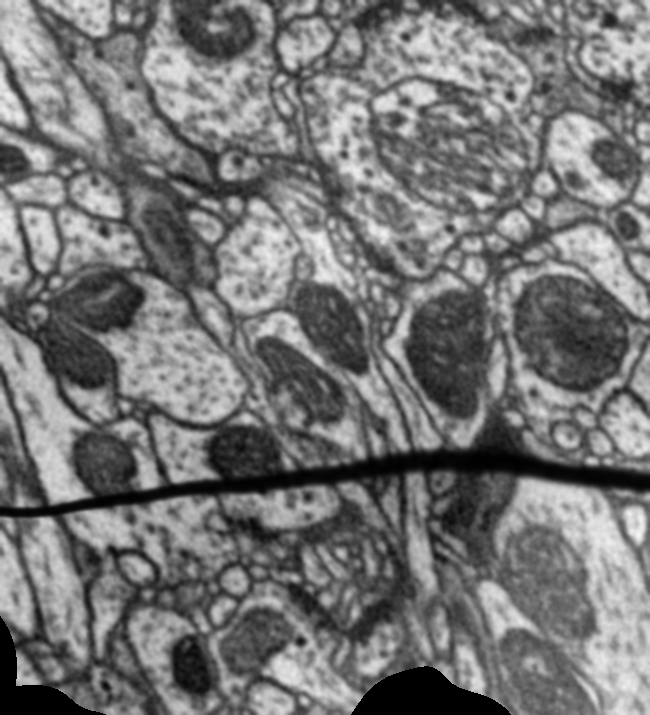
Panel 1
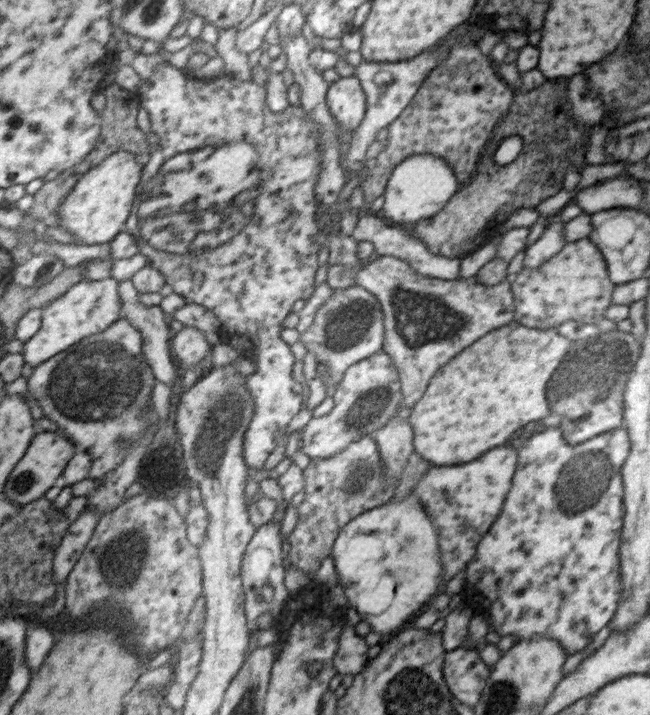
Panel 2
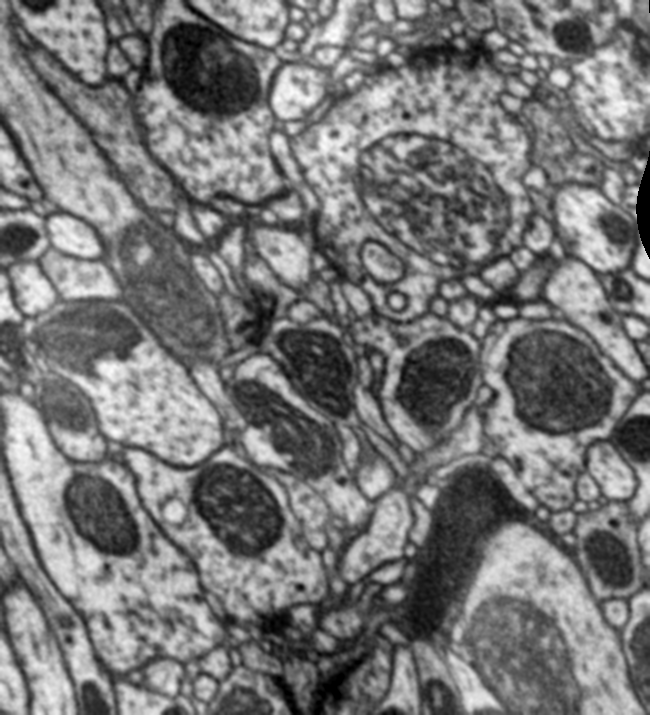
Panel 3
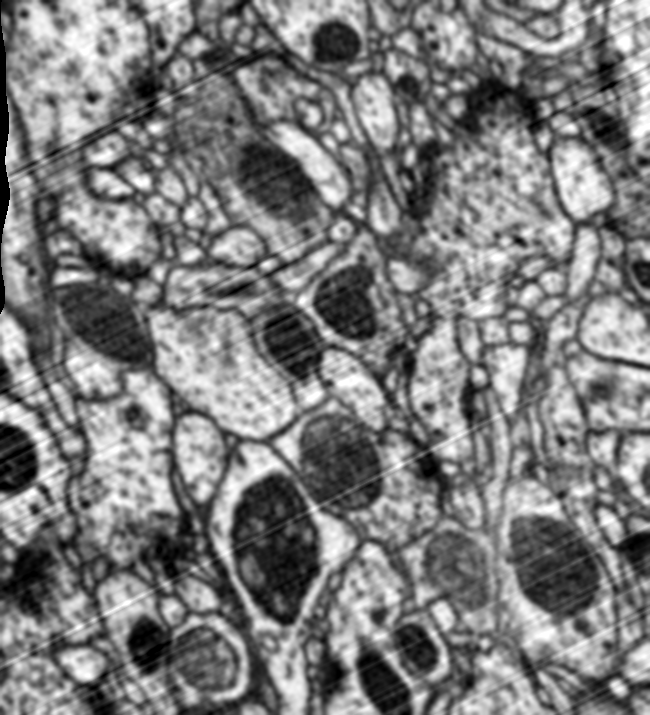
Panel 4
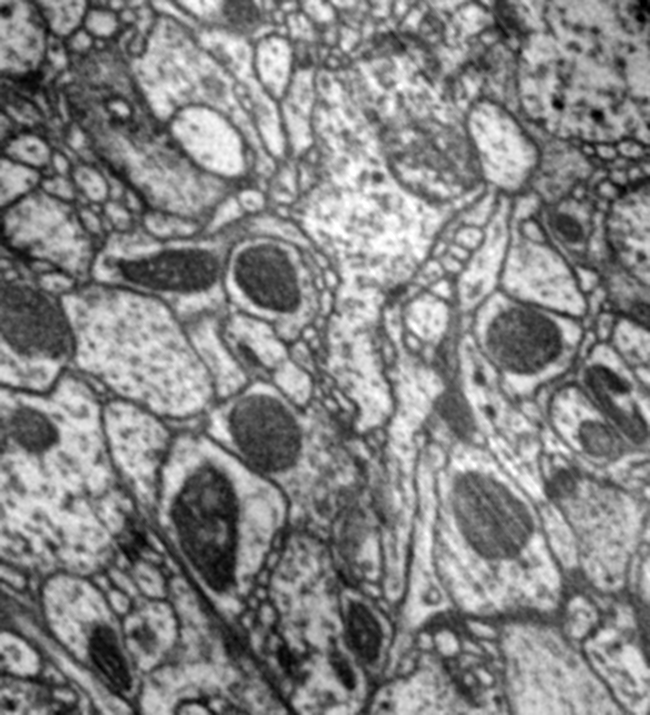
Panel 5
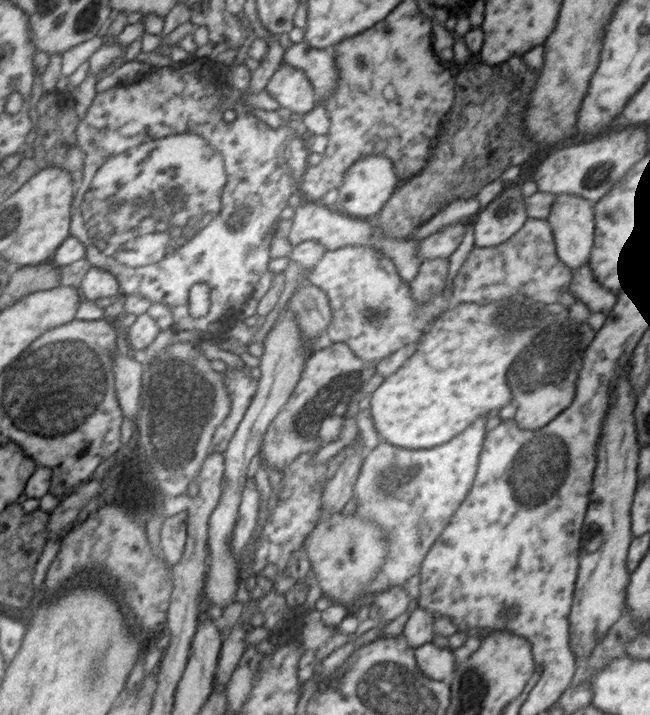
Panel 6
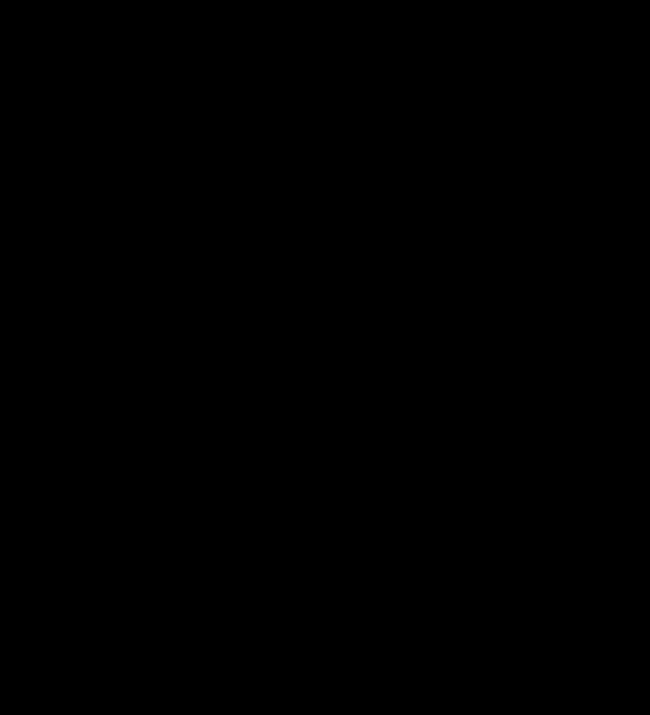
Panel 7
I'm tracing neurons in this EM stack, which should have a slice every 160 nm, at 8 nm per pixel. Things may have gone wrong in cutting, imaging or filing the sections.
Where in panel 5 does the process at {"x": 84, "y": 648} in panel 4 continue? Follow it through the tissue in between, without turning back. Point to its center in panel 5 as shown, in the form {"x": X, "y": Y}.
{"x": 7, "y": 651}

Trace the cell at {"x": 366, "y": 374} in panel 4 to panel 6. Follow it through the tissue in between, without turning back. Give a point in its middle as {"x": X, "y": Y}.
{"x": 331, "y": 387}

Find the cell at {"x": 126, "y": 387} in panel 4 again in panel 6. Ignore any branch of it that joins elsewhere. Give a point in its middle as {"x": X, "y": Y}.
{"x": 508, "y": 562}

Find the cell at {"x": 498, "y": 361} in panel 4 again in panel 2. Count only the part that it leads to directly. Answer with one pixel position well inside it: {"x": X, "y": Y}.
{"x": 189, "y": 346}

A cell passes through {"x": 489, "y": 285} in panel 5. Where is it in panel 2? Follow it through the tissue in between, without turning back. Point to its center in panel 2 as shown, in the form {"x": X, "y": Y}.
{"x": 149, "y": 321}

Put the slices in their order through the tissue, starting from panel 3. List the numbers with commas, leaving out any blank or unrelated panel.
3, 1, 6, 2, 5, 4

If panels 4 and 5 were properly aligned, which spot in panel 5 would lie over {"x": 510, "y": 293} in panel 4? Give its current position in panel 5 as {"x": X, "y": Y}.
{"x": 426, "y": 251}

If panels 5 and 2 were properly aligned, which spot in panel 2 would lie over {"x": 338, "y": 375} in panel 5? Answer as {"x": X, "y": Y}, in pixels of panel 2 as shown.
{"x": 281, "y": 418}

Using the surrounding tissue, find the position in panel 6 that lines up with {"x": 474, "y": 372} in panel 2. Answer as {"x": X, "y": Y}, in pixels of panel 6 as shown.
{"x": 432, "y": 357}

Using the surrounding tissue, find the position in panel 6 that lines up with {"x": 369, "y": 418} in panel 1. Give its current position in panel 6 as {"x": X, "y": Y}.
{"x": 260, "y": 450}

